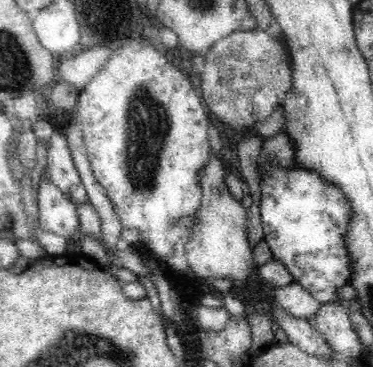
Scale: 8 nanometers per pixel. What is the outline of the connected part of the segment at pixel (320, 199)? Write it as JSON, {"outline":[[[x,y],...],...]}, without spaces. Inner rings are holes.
{"outline":[[[273,164],[261,182],[261,192],[261,222],[273,258],[293,274],[299,288],[311,292],[317,304],[347,306],[347,300],[341,298],[341,288],[351,286],[351,260],[345,236],[353,212],[343,190],[315,170]]]}

